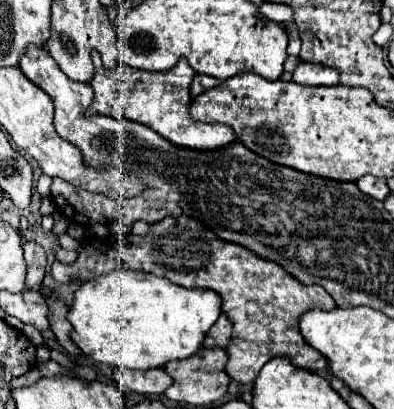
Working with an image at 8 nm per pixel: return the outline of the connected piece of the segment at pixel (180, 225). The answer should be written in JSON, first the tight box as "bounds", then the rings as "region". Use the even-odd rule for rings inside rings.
{"bounds":[51,217,337,383],"region":[[[167,217],[151,225],[151,233],[145,237],[129,235],[115,247],[101,247],[101,241],[85,241],[79,257],[73,265],[53,263],[51,275],[57,283],[69,279],[91,281],[113,269],[125,267],[133,271],[145,271],[163,275],[183,287],[213,289],[221,295],[223,313],[233,321],[233,337],[227,345],[227,373],[237,383],[253,383],[261,367],[273,357],[287,357],[293,365],[305,367],[305,339],[299,331],[299,317],[309,309],[329,311],[337,303],[319,285],[303,285],[291,277],[279,265],[271,265],[265,259],[241,249],[239,245],[221,241],[211,229],[191,217]]]}

